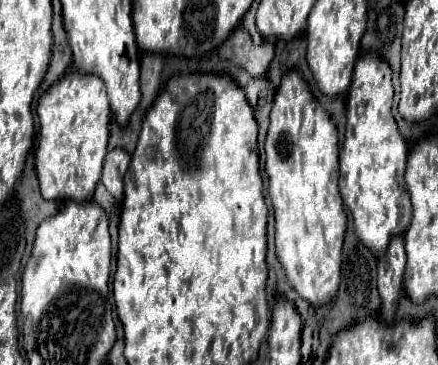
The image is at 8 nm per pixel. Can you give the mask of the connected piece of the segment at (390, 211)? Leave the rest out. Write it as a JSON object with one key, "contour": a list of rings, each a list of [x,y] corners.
{"contour":[[[364,52],[352,74],[352,84],[346,94],[346,138],[340,150],[340,194],[344,206],[352,212],[356,236],[376,254],[386,250],[390,236],[404,234],[412,204],[404,184],[404,168],[408,146],[398,132],[392,116],[392,68],[376,52]]]}

